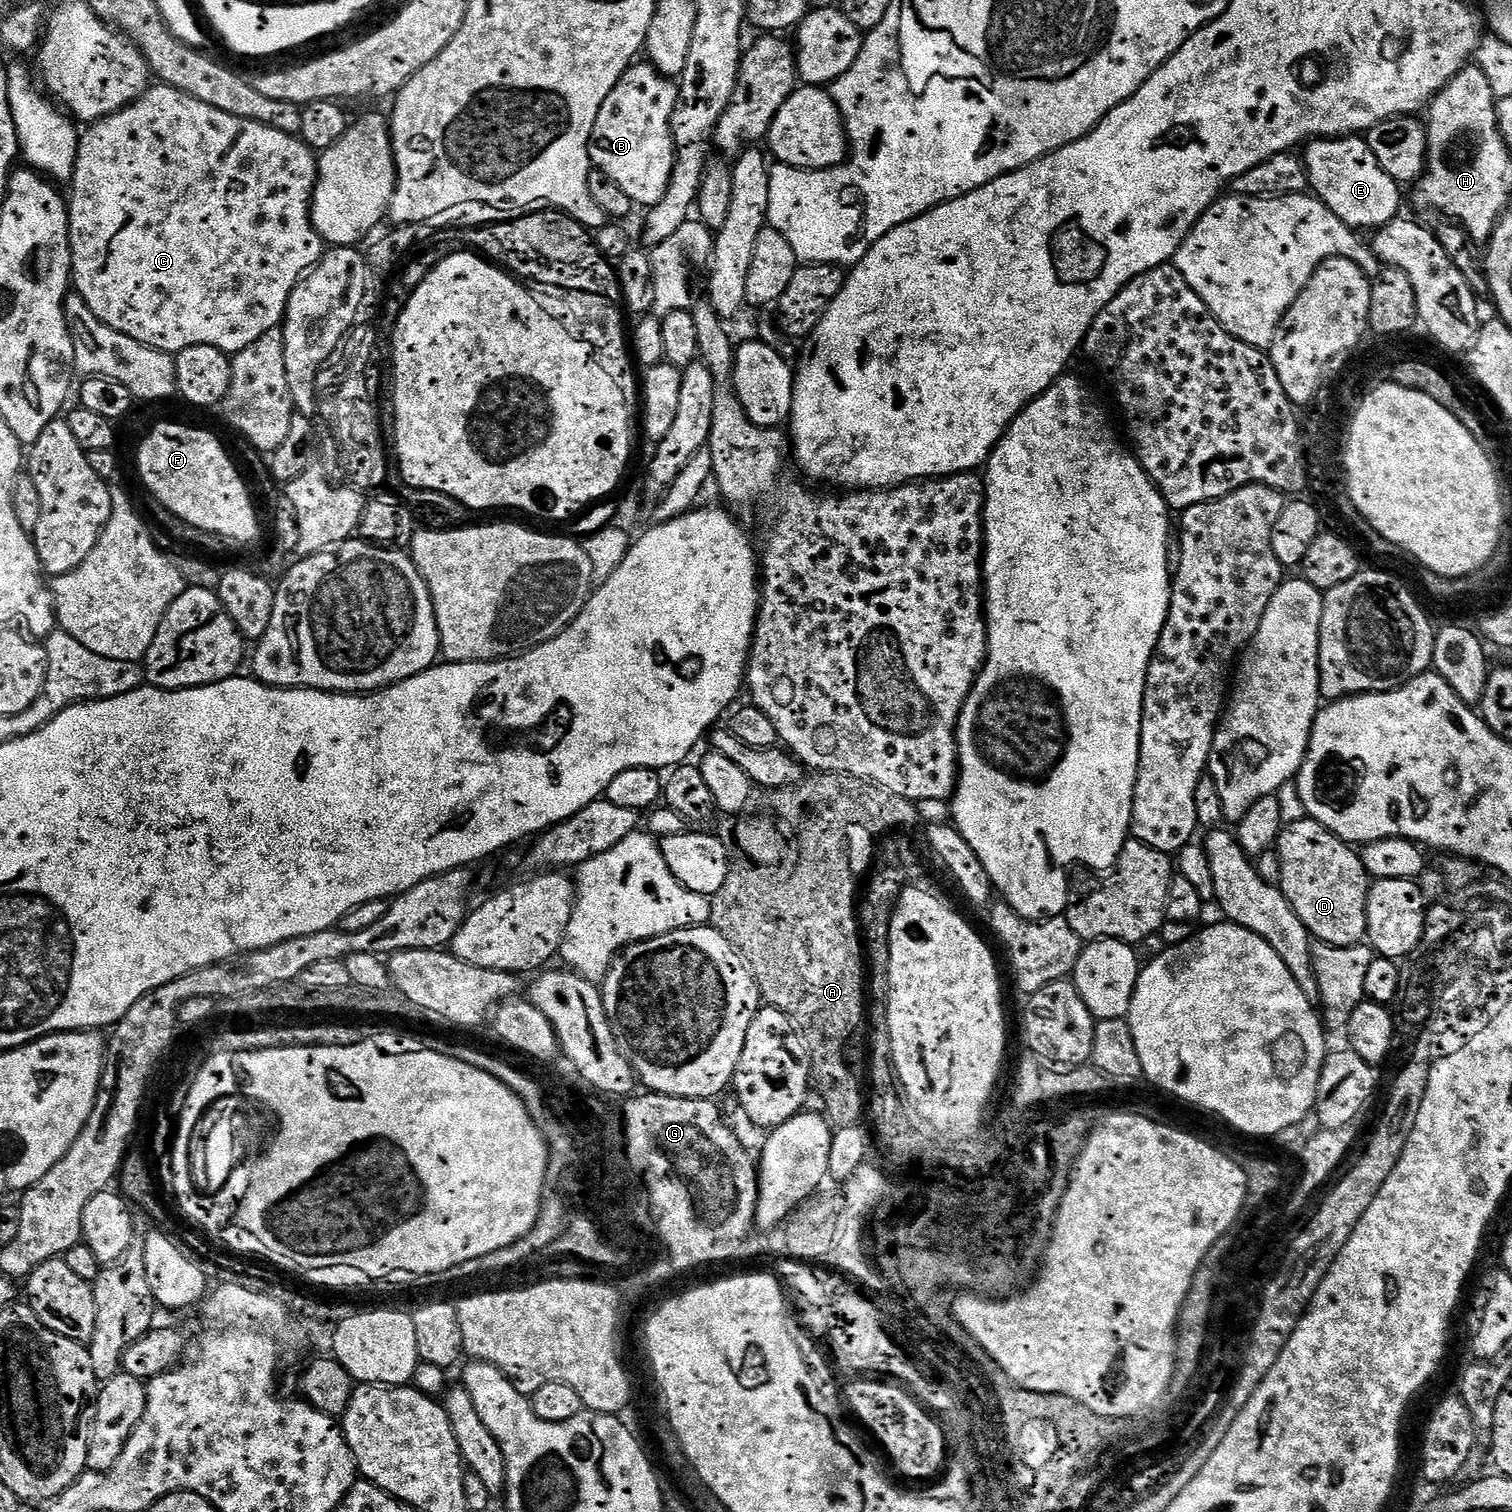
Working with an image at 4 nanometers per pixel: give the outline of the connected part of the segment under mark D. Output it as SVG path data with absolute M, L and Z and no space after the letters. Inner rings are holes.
M1311 818L1283 825L1278 841L1281 882L1279 889L1292 909L1308 927L1308 935L1319 943L1349 948L1368 935L1368 889L1370 877L1361 853L1346 840L1340 840L1326 826Z

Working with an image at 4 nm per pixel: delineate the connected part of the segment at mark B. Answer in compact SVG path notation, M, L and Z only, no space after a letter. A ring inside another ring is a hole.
M633 63L620 76L620 81L610 90L606 102L598 110L598 118L594 122L592 143L590 145L592 163L601 168L626 194L630 194L633 205L653 206L662 202L671 184L672 171L675 168L676 148L672 139L671 116L674 114L677 95L677 85L667 76L661 76L660 71L651 63Z

